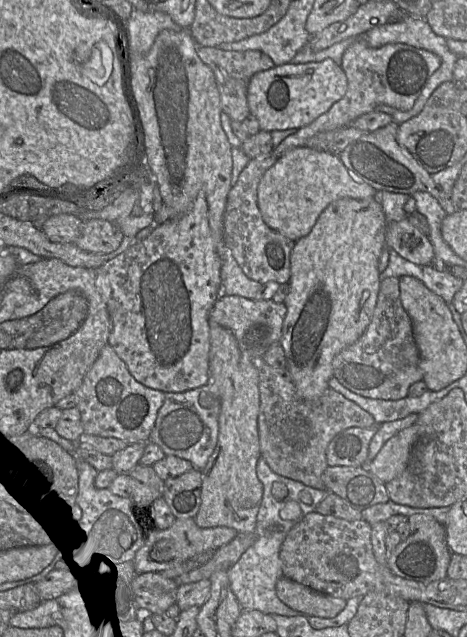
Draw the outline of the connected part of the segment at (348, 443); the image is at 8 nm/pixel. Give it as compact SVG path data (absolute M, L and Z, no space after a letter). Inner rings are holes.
M378 425L368 428L348 428L338 433L326 451L329 466L363 467L368 458L369 444Z

